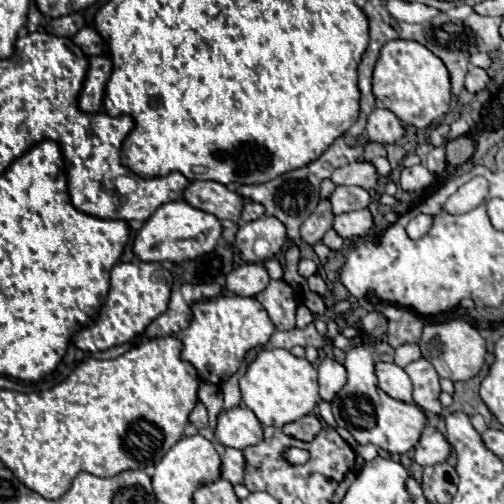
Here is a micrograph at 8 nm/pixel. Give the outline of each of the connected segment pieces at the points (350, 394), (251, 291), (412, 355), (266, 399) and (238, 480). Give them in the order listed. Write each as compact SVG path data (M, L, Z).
M374 310L362 318L362 342L352 346L346 352L344 366L348 372L348 380L346 380L344 388L334 396L332 412L334 412L336 424L340 428L346 428L360 444L370 442L374 446L388 450L390 454L394 454L394 452L406 454L408 450L412 450L418 444L420 432L426 424L426 416L418 406L394 400L378 388L378 380L376 380L376 372L374 372L376 344L386 338L386 330L388 330L388 320L382 312Z
M242 264L226 276L226 288L236 296L254 298L270 282L262 264Z
M402 344L402 346L398 346L396 352L394 352L394 364L398 364L400 368L408 366L410 362L414 362L414 360L418 360L418 358L420 358L420 348L418 348L418 344Z
M260 350L256 358L248 364L244 376L240 378L242 402L256 414L256 418L266 426L282 428L314 410L318 402L318 380L316 370L306 358L296 358L288 350Z
M224 448L220 452L222 458L222 468L220 468L220 476L232 484L242 484L242 452L236 448Z

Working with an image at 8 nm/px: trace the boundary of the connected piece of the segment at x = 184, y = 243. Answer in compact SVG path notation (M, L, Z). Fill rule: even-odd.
M184 200L166 202L144 222L140 232L136 234L132 252L144 262L164 262L164 260L184 262L184 260L192 260L194 256L212 252L220 234L222 234L222 226L216 216L192 208Z

